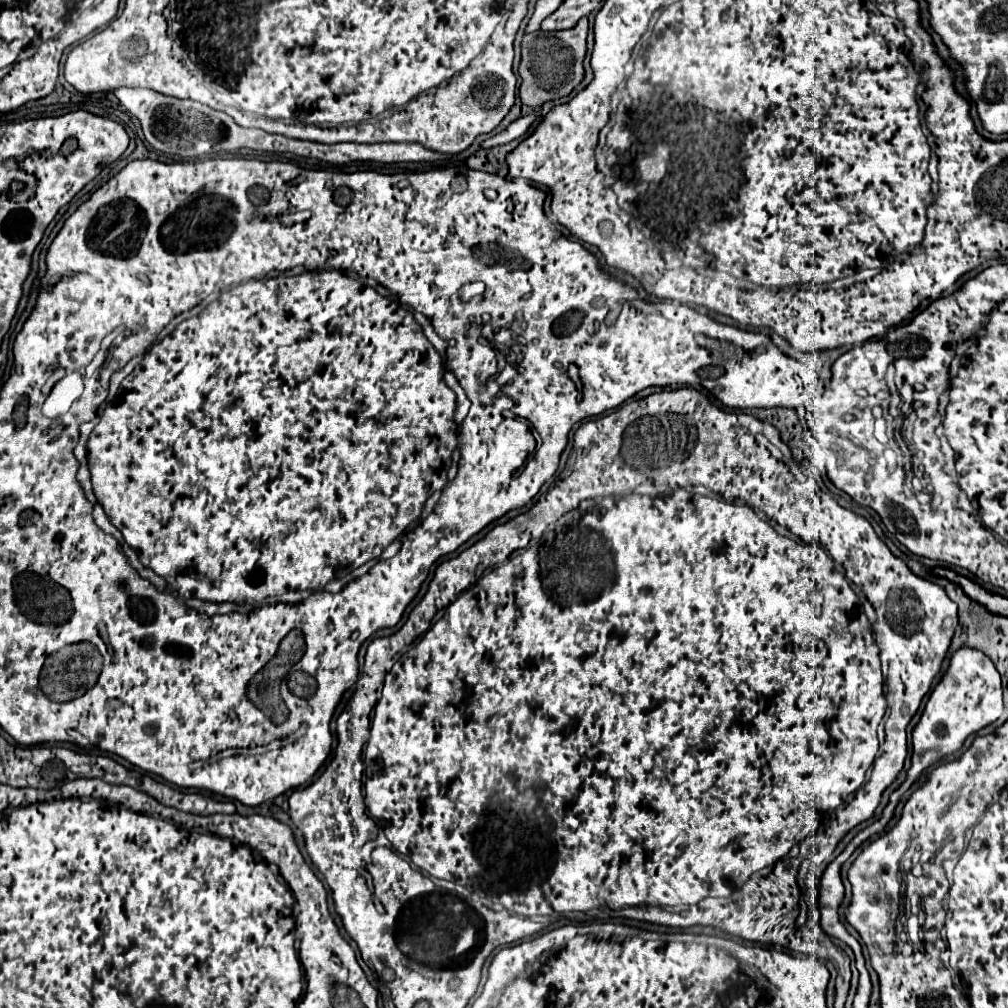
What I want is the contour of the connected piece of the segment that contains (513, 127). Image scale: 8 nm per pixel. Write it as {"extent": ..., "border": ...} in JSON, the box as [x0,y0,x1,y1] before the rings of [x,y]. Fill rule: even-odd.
{"extent":[482,115,536,147],"border":[[[526,115],[526,117],[520,117],[520,119],[512,121],[504,131],[500,131],[500,133],[496,133],[496,135],[492,135],[492,137],[484,139],[484,141],[482,141],[482,147],[504,145],[504,143],[508,143],[508,141],[512,141],[512,139],[522,137],[522,135],[528,131],[528,127],[532,125],[532,121],[534,121],[534,119],[536,119],[536,115]]]}

